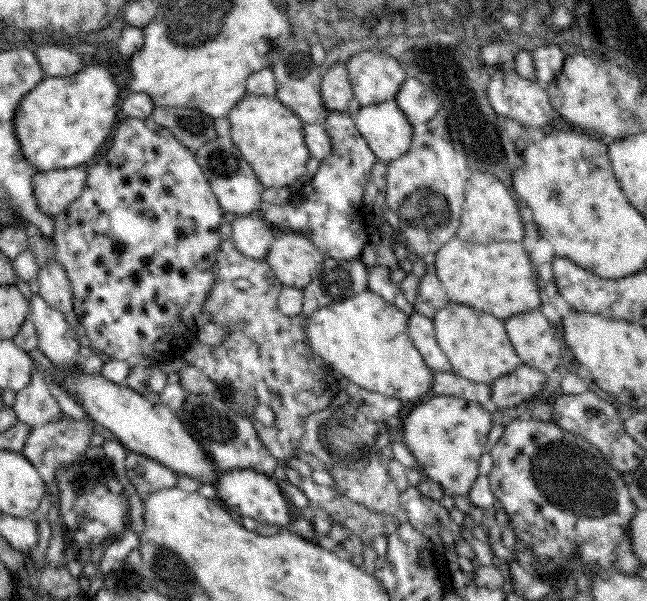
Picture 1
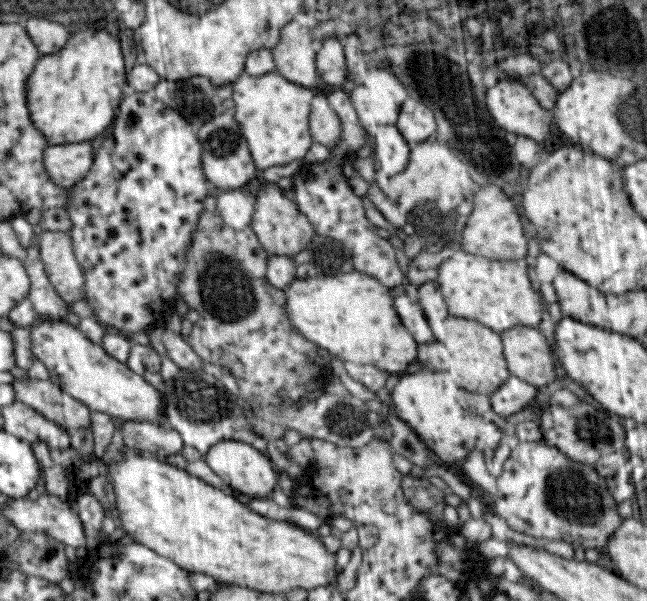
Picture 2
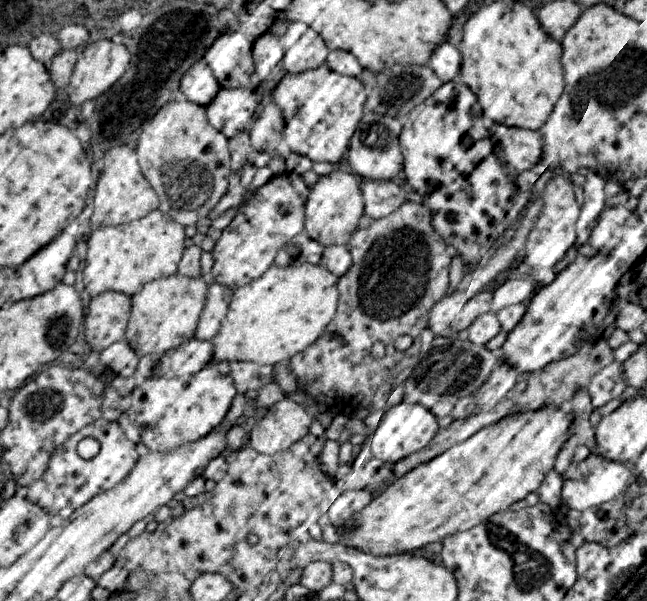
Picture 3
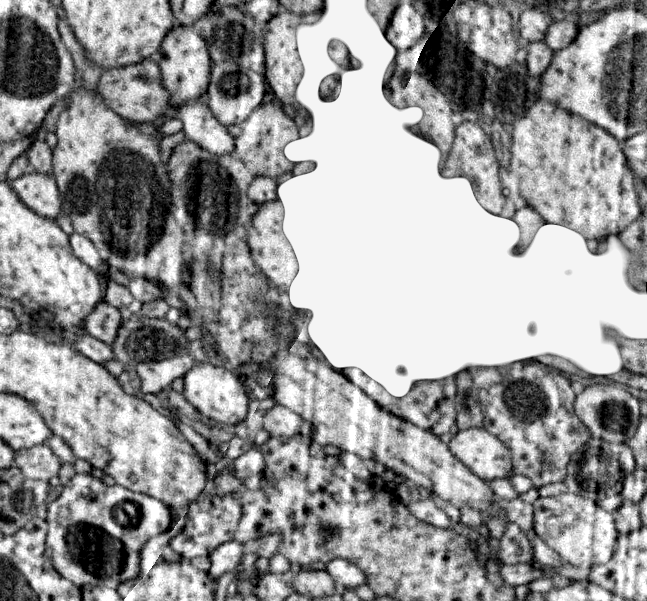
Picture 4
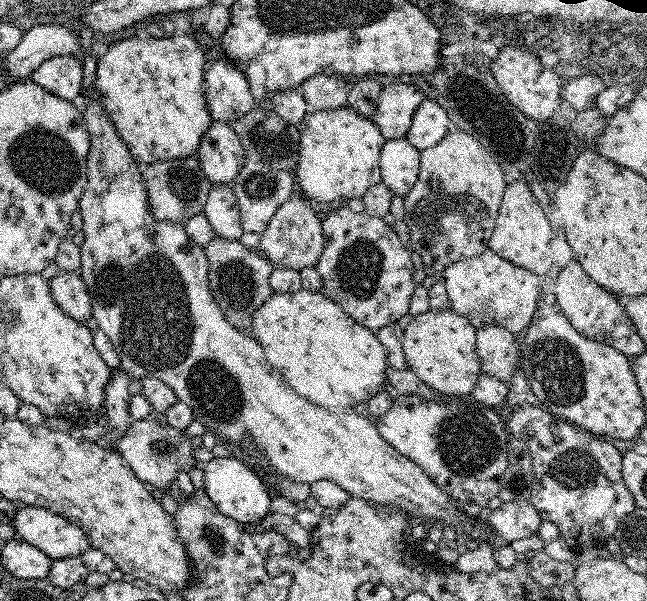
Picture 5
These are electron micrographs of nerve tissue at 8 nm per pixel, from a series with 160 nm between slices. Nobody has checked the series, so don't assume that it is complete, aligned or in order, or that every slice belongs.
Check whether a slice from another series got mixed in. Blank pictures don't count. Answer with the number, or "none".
none

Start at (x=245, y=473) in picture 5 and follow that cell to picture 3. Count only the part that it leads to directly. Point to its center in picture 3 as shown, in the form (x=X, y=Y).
(x=404, y=430)

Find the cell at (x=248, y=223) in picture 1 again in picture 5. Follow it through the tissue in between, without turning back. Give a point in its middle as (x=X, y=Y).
(x=220, y=212)

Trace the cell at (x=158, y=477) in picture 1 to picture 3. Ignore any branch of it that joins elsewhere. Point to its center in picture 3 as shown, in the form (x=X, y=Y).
(x=504, y=377)

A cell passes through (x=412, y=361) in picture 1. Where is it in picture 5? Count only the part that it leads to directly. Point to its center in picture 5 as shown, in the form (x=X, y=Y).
(x=323, y=355)

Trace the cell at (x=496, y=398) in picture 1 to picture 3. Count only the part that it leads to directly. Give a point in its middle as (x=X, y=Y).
(x=122, y=359)

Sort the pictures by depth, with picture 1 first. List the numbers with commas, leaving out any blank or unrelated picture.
1, 2, 3, 4, 5

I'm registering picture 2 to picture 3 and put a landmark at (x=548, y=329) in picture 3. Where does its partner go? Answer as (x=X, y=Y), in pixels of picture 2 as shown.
(x=86, y=365)

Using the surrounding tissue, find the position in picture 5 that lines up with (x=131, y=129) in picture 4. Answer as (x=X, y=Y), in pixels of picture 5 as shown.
(x=155, y=232)

